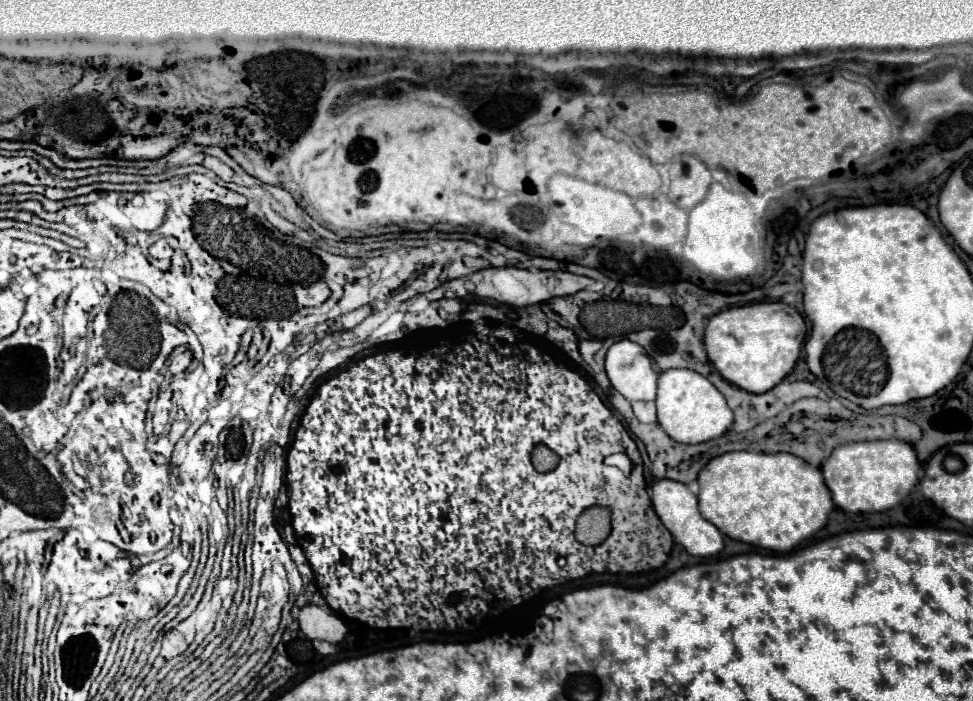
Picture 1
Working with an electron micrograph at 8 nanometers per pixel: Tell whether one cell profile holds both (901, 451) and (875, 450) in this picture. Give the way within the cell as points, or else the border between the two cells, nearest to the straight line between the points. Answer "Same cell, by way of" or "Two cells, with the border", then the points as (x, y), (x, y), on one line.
Same cell, by way of (888, 459)

